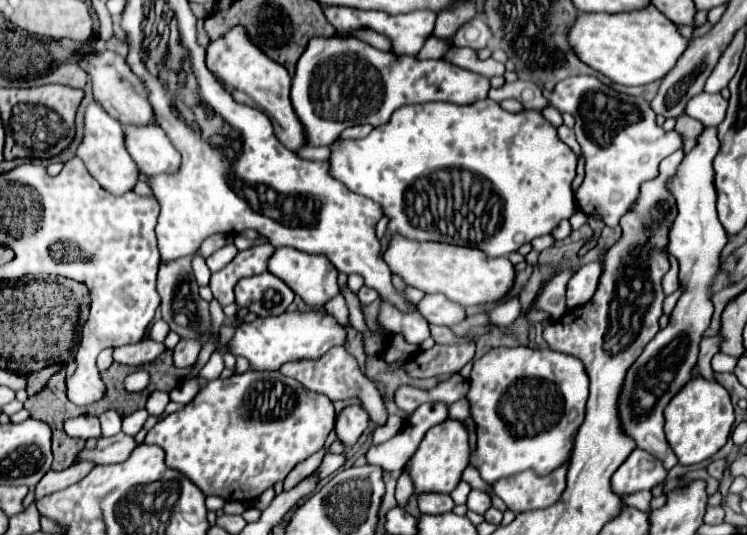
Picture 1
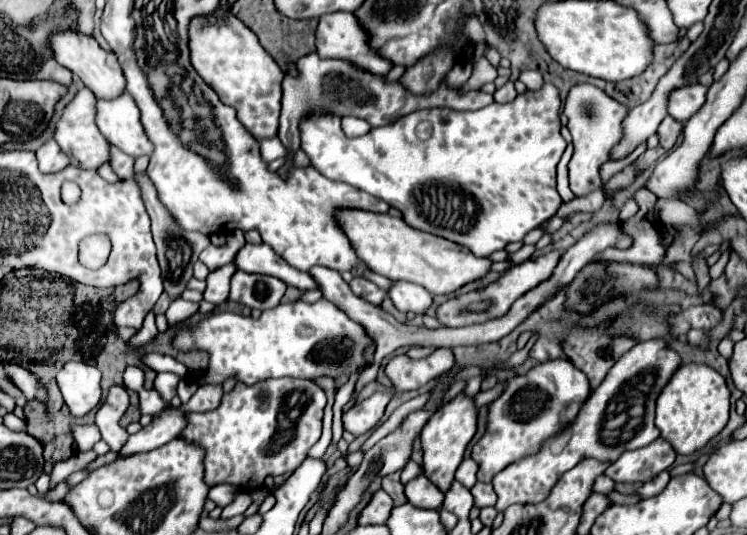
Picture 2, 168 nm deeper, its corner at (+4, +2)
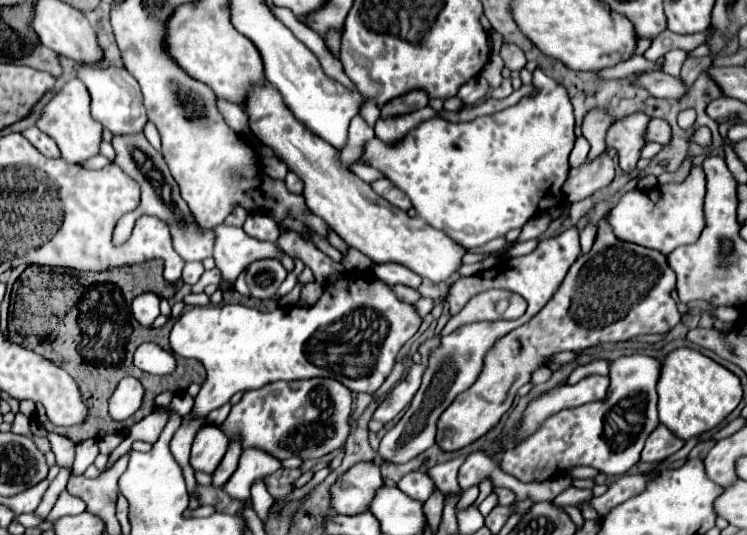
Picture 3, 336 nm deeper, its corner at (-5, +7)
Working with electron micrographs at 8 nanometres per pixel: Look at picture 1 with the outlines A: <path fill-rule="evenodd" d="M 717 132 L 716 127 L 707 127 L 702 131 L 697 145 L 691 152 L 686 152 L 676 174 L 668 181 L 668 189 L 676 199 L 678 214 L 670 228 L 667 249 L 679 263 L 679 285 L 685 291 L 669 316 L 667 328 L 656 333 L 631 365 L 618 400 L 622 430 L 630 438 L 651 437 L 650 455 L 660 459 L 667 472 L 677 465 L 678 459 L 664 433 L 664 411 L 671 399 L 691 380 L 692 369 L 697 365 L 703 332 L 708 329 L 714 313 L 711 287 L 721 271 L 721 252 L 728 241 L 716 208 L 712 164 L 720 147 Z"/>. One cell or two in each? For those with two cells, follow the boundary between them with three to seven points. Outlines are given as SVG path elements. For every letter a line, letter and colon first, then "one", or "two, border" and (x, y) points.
A: one

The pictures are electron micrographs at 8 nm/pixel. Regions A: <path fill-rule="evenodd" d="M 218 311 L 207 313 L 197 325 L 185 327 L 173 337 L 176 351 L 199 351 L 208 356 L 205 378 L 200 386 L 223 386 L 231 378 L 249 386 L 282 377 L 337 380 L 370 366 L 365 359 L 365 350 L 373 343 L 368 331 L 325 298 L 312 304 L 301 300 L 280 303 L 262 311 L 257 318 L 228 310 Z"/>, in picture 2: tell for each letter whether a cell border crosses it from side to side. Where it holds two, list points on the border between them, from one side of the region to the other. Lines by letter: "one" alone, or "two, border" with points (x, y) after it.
A: one

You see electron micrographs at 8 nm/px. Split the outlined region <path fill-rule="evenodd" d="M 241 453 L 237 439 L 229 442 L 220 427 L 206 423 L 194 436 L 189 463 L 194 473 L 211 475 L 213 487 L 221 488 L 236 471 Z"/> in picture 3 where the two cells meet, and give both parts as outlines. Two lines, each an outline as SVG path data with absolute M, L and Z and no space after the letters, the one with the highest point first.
M209 423L201 426L194 436L189 458L194 473L214 474L224 459L229 443L220 427Z
M237 439L229 443L224 459L220 462L214 474L211 475L213 487L221 488L232 476L236 467L238 467L241 453L243 453L243 450Z

